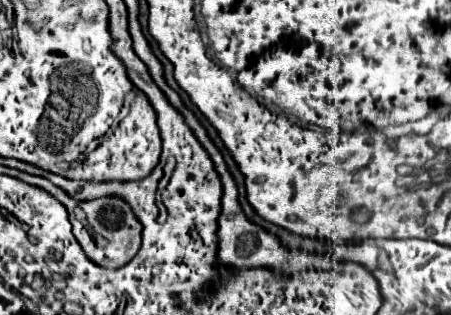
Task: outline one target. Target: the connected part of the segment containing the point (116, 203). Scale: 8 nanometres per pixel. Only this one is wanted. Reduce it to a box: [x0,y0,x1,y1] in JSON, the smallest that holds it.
[24,173,142,269]

